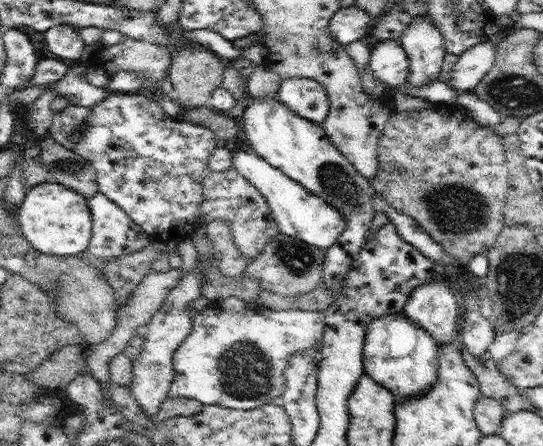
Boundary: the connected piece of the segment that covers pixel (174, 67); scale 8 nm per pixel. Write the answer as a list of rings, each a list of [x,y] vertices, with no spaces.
[[[187,41],[174,51],[168,70],[168,80],[173,83],[174,89],[172,97],[182,106],[200,108],[207,105],[212,92],[223,82],[224,69],[218,55],[200,44]]]

